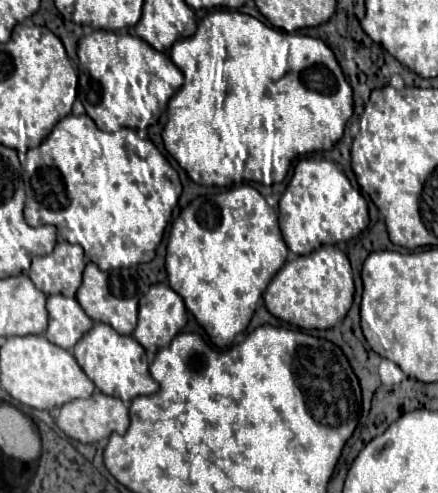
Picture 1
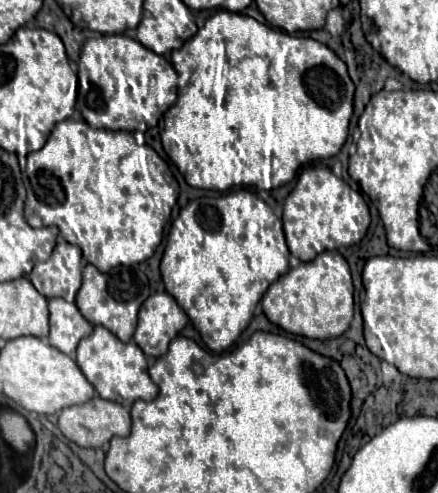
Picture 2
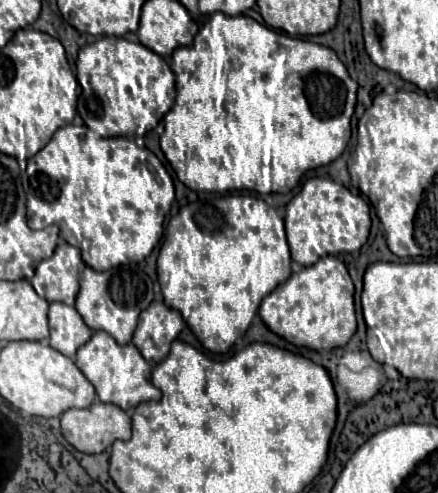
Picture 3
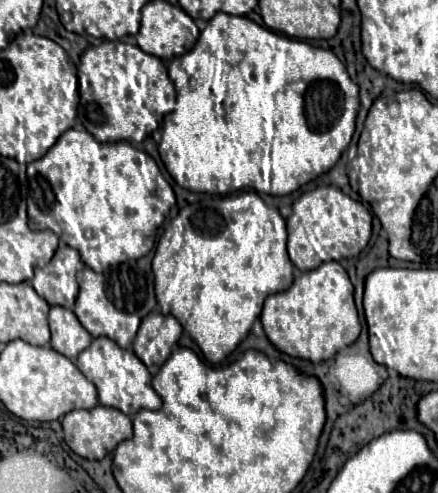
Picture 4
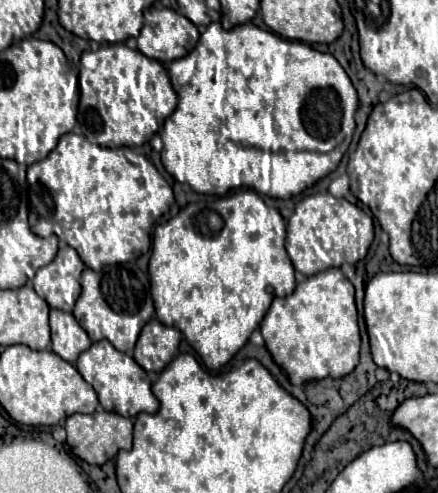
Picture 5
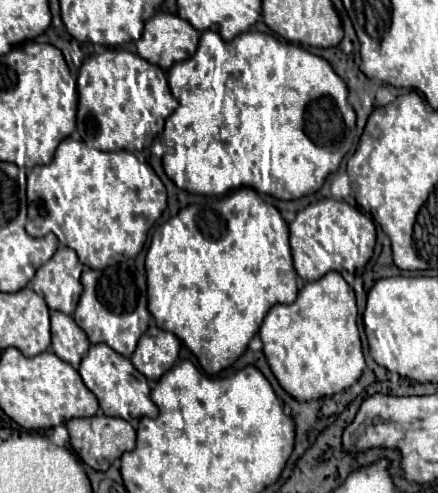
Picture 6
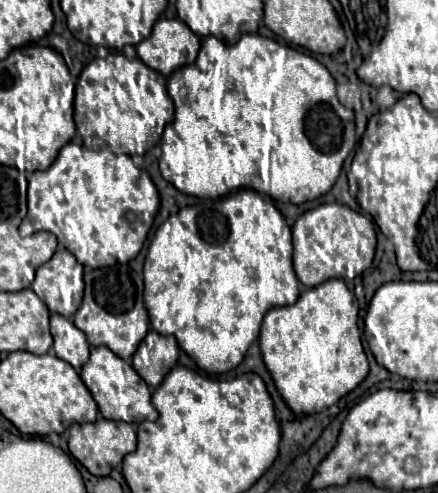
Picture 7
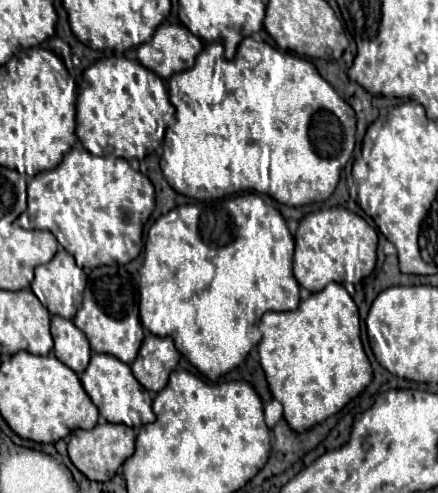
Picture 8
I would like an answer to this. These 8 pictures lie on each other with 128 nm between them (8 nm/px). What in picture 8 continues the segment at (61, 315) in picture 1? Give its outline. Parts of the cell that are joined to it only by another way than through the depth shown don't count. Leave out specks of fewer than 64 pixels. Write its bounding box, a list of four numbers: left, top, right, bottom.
[52,316,90,376]

